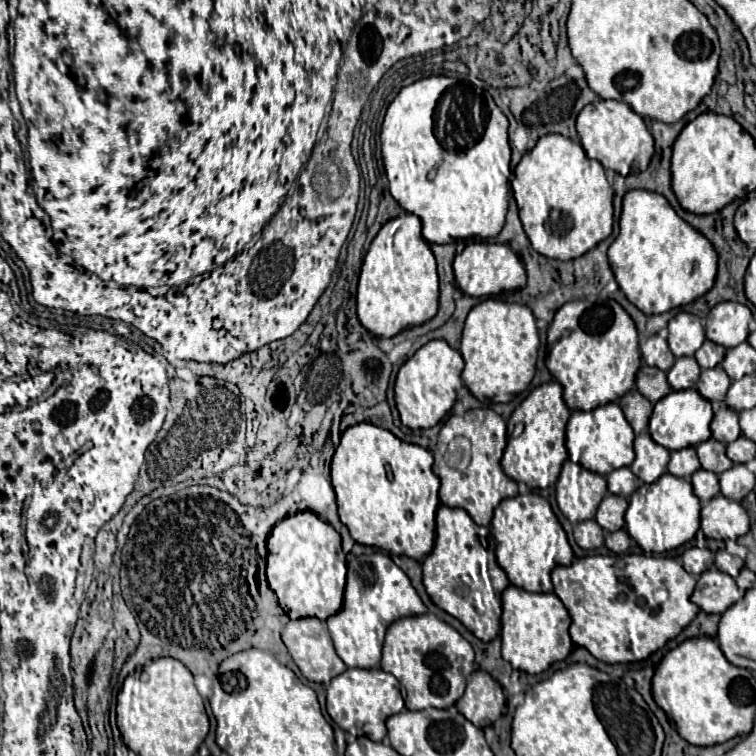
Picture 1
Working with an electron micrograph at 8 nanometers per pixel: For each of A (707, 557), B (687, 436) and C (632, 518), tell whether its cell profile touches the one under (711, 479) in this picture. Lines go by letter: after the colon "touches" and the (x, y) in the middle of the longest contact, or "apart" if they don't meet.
A: apart
B: apart
C: touches (694, 493)

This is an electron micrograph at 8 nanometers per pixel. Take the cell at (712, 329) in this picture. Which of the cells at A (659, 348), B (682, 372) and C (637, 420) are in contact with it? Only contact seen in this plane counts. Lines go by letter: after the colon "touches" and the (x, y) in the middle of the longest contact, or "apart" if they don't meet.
A: apart
B: apart
C: apart

